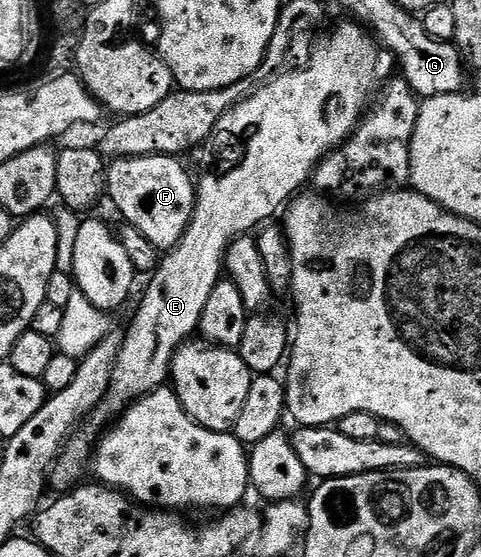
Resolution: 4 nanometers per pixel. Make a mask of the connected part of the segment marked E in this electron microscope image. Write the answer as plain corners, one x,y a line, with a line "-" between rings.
351,24
338,26
321,43
320,49
313,51
305,69
273,76
242,103
226,111
222,119
218,119
214,131
202,146
204,154
200,157
200,177
198,173
195,182
196,210
192,212
188,229
180,242
159,258
154,272
147,278
148,290
132,322
124,329
124,346
118,351
108,389
90,414
94,428
103,430
109,423
115,422
133,401
153,393
169,380
173,355
185,344
186,339
191,338
188,337
191,333
195,334
199,330
202,307
206,307
210,291
214,291
222,279
224,251
229,243
235,237
251,234
257,227
271,222
268,220
275,215
276,208
278,213
281,206
299,194
309,184
316,166
332,150
344,144
352,136
353,129
360,124
369,108
370,98
378,89
376,80
380,73
376,68
380,65
381,50
365,26

